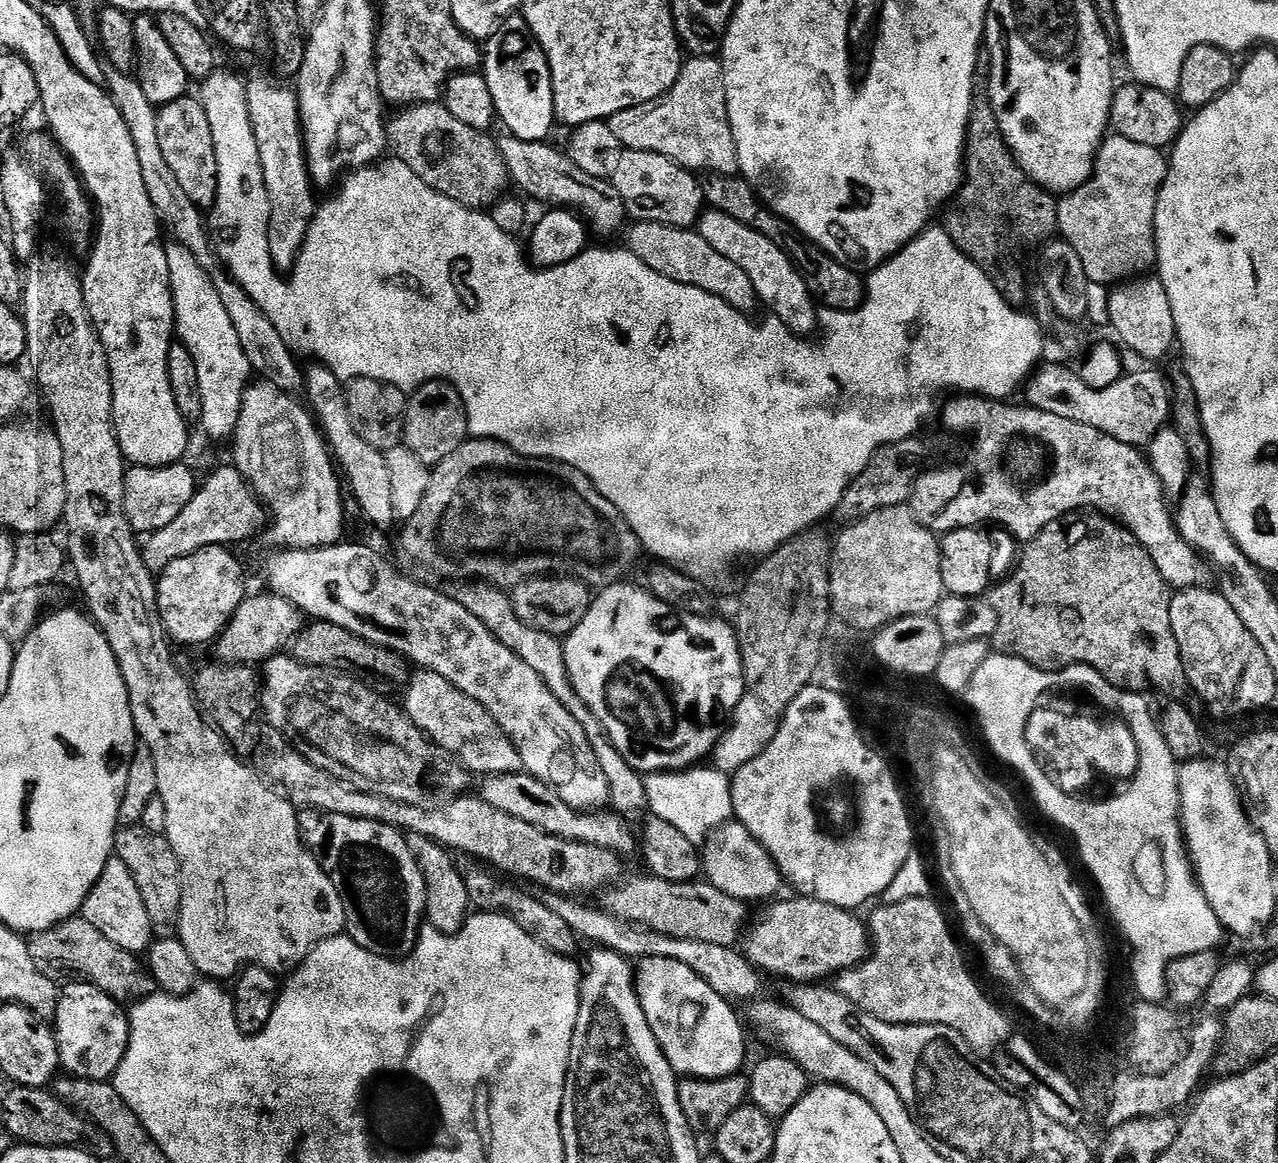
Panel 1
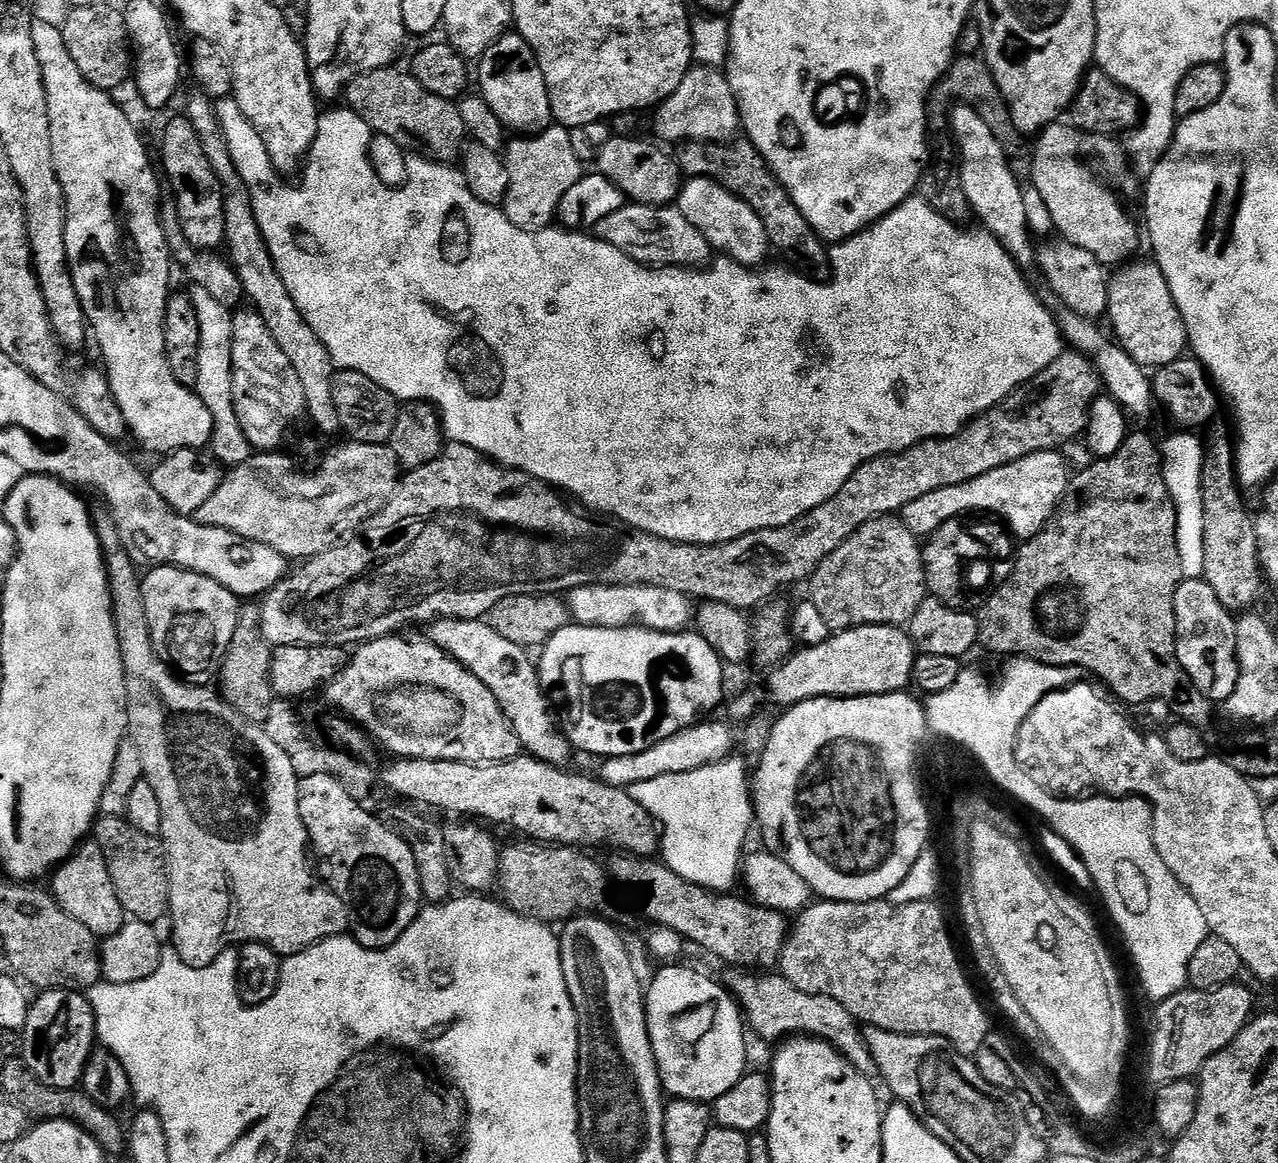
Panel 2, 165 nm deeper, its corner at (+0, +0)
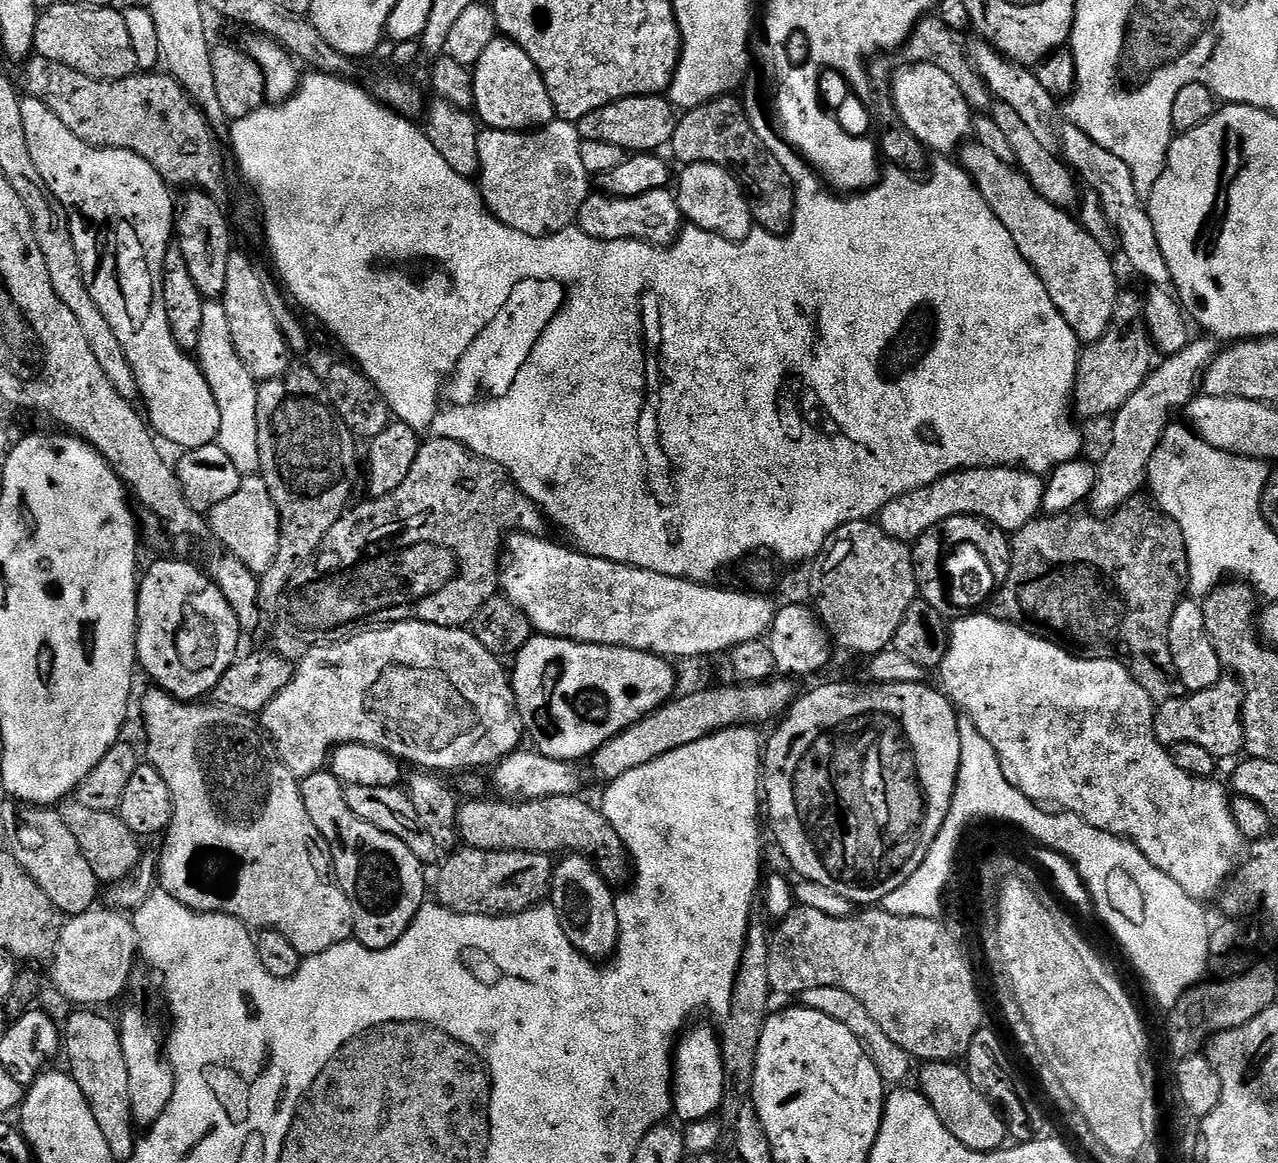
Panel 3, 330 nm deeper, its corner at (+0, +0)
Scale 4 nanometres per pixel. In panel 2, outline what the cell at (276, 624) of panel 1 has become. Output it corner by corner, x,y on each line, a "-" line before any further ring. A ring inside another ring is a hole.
1065,350
1061,352
1058,358
1054,358
1054,362
1050,362
1050,366
1046,366
1046,370
1039,372
1032,380
1026,381
1021,388
1017,388
1011,396
1007,396
1004,401
991,408
989,412
983,412
981,416
971,420
958,434
944,436
941,440
924,440
912,448
907,448
905,452
874,458
870,462
858,466
858,470
854,470
854,474
850,474
846,486
842,486
842,490
838,490
838,494
834,494
834,498
822,502
822,506
810,510
802,518
798,518
786,526
754,530
750,534
739,536
736,540
727,540
721,544
683,544
682,542
651,536
648,532
632,528
628,524
621,524
612,518
594,518
593,513
583,504
549,488
541,480
535,480
534,477
526,475
525,472
503,467
489,460
480,452
467,448
465,444
452,442
445,447
437,460
432,460
421,468
411,469
396,485
394,494
388,499
387,504
379,512
367,517
363,527
349,536
343,544
337,544
330,550
303,561
297,567
300,568
297,572
295,569
291,574
285,576
279,584
275,584
263,597
260,604
260,629
266,638
266,642
272,645
273,649
282,646
302,646
303,644
306,646
322,646
323,644
359,646
369,640
380,640
384,636
399,633
404,630
407,624
427,626
433,620
479,620
487,617
495,604
502,602
502,598
510,598
518,594
534,594
535,596
567,594
574,591
575,588
581,588
587,584
658,586
658,590
675,590
676,593
687,596
696,602
720,602
738,609
751,610
750,608
752,608
752,610
756,610
768,604
775,597
772,595
779,588
784,588
787,584
796,584
799,580
807,581
811,578
816,572
816,567
826,558
830,558
830,554
834,554
834,550
838,550
838,546
845,544
858,529
866,526
866,522
877,520
880,516
903,513
904,508
910,506
910,502
918,502
918,498
926,498
926,494
934,494
934,490
946,490
950,486
965,484
974,478
982,478
982,474
990,474
990,470
1010,466
1010,462
1018,462
1030,454
1055,452
1063,449
1063,444
1068,444
1071,440
1078,439
1079,436
1081,439
1088,431
1088,418
1092,415
1092,403
1097,396
1101,395
1101,392
1100,375
1096,372
1095,364
1083,352

